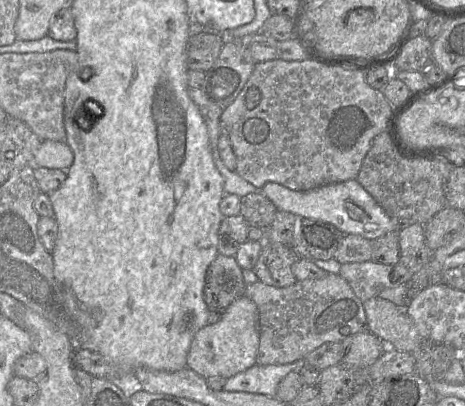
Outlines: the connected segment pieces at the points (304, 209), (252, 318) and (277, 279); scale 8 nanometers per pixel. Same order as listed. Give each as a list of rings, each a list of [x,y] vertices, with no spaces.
[[[357,180],[328,184],[306,191],[295,191],[269,182],[261,188],[261,193],[271,200],[279,211],[332,224],[345,235],[356,234],[368,240],[376,240],[401,228]]]
[[[246,296],[235,299],[221,318],[196,332],[187,355],[187,368],[204,378],[230,378],[256,364],[259,348],[259,315],[256,304]]]
[[[263,240],[252,272],[264,284],[279,288],[288,287],[298,281],[292,272],[292,265],[299,258],[289,245]]]

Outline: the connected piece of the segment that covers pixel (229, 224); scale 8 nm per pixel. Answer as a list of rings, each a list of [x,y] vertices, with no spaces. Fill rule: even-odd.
[[[239,214],[223,217],[218,229],[218,254],[235,256],[241,244],[248,239],[249,224]]]

